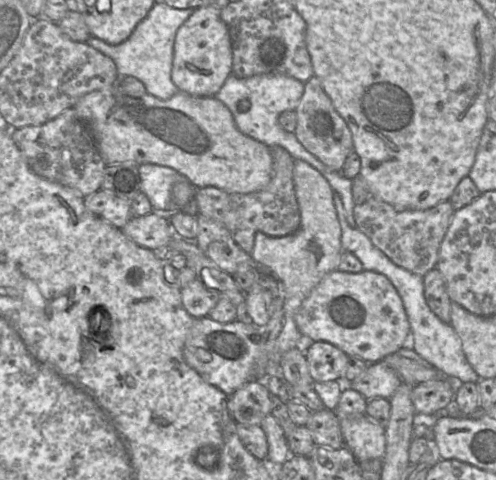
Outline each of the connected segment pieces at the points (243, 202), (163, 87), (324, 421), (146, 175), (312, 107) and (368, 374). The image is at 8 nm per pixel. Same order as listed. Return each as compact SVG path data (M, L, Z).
M268 146L272 156L272 172L268 185L262 190L248 193L228 193L216 187L196 190L195 199L199 214L221 224L228 229L236 244L251 254L255 235L262 232L269 236L286 236L300 227L301 215L293 182L294 159L281 146Z
M155 3L124 42L112 45L91 36L86 43L113 59L120 77L133 76L144 84L148 94L167 100L180 92L171 78L176 34L195 9L197 8L178 9L167 4Z
M334 410L313 411L305 426L311 431L316 445L334 449L345 446L339 417Z
M145 163L138 167L141 181L140 191L149 199L159 215L167 216L175 211L172 205L172 188L183 175L176 170L158 164Z
M316 76L305 82L303 95L295 112L297 125L294 134L298 141L329 169L341 171L346 158L353 151L352 134Z
M385 361L369 363L366 370L347 386L361 393L366 399L389 398L402 383L397 372Z

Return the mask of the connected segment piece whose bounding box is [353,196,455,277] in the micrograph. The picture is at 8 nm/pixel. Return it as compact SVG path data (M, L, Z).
M373 196L353 208L357 228L393 263L422 277L437 265L440 245L454 212L449 200L426 210L399 210Z

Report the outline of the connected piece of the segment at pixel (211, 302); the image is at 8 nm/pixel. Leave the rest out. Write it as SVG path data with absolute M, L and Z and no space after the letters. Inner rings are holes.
M198 278L186 284L180 291L183 306L193 318L209 316L221 297L218 290L207 287Z

